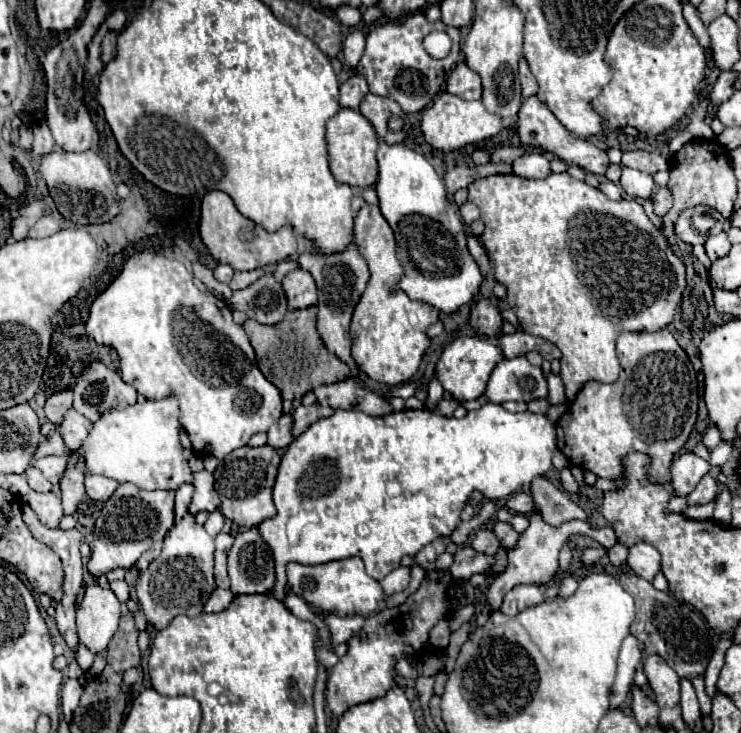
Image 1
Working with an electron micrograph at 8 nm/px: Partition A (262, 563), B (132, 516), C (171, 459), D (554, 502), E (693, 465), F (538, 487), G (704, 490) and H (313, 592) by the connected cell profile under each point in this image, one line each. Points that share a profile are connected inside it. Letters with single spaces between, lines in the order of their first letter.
A
B
C
D F
E
G
H

